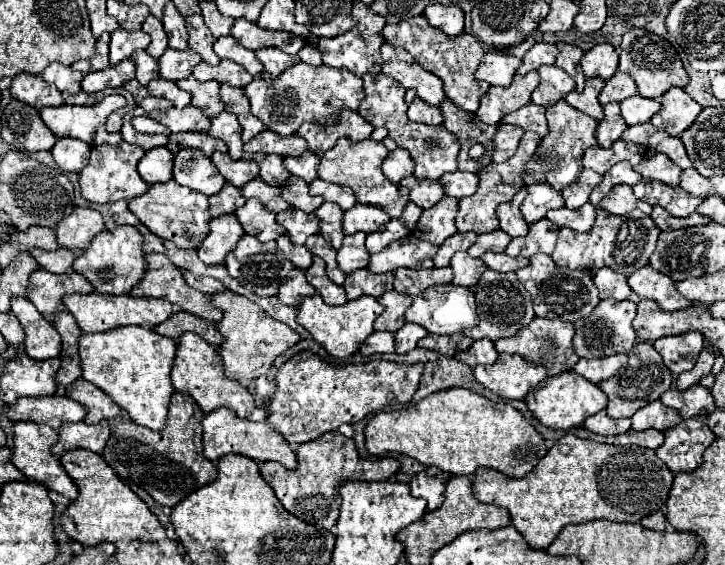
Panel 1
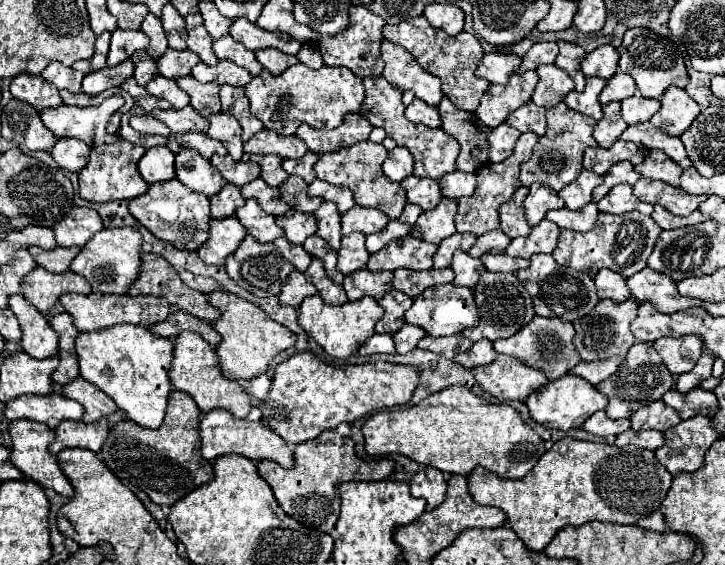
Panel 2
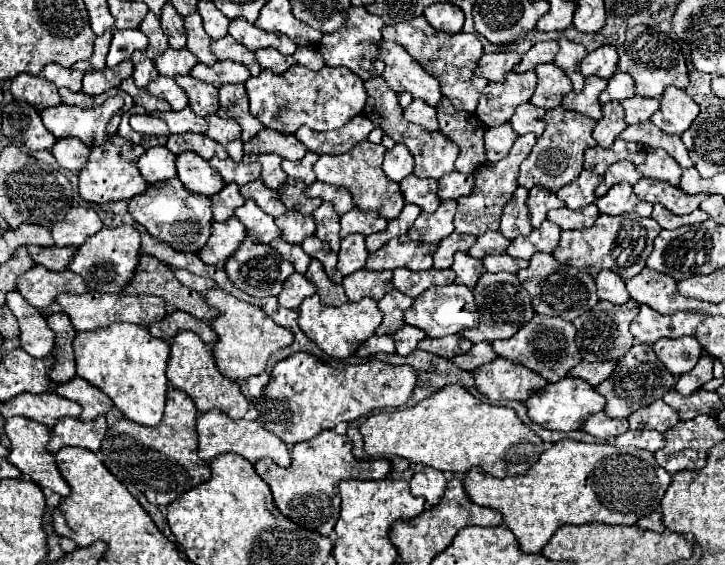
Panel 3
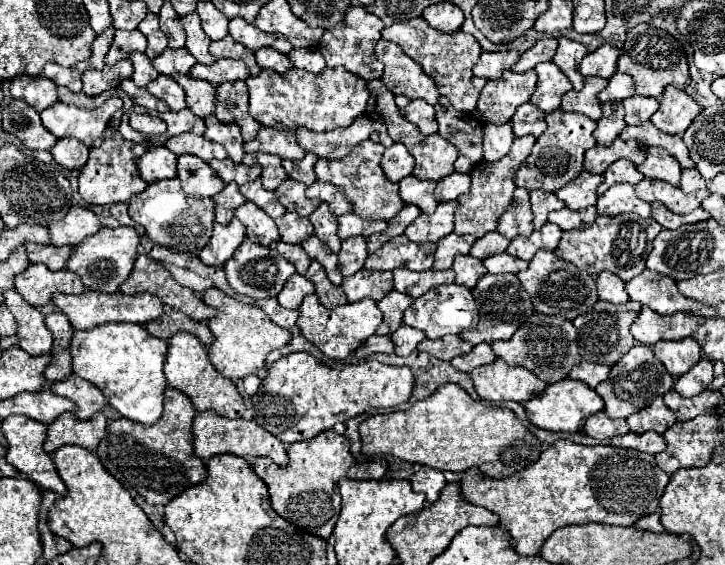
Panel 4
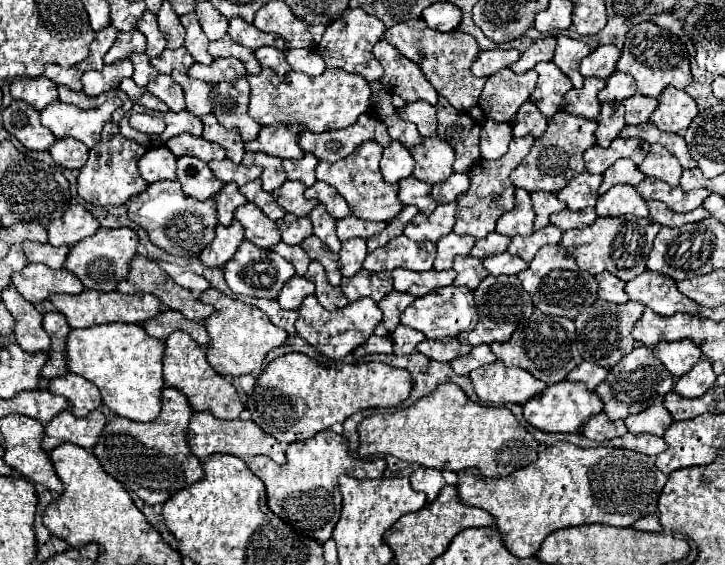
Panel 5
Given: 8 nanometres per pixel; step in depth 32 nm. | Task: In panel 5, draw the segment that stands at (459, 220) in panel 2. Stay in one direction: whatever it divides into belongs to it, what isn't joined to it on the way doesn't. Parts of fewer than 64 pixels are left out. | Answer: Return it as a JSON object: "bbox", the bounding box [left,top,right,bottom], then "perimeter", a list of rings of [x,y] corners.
{"bbox":[454,136,534,238],"perimeter":[[[522,136],[522,138],[512,138],[510,142],[510,150],[500,158],[500,160],[478,160],[474,162],[474,166],[470,168],[468,176],[470,176],[470,188],[466,194],[458,196],[458,210],[456,210],[456,226],[454,232],[456,234],[470,234],[474,238],[486,238],[490,232],[494,232],[496,228],[496,220],[514,208],[514,186],[510,182],[510,172],[522,162],[522,158],[530,152],[534,138]]]}

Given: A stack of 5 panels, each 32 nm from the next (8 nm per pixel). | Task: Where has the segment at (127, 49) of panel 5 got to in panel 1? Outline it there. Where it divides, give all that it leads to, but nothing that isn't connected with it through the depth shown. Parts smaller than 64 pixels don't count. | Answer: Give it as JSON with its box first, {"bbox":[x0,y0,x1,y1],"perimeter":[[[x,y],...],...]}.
{"bbox":[110,30,150,64],"perimeter":[[[114,30],[110,40],[110,64],[118,64],[134,54],[134,50],[144,50],[150,44],[150,36],[146,32],[128,32],[128,30]]]}

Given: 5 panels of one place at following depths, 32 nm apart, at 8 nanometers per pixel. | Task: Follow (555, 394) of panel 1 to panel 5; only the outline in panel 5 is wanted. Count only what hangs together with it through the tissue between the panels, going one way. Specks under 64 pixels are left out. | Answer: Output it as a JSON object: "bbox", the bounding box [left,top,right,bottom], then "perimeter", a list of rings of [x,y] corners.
{"bbox":[522,382,602,434],"perimeter":[[[560,382],[554,386],[548,386],[540,396],[528,400],[522,410],[524,410],[524,418],[530,426],[542,430],[542,432],[550,432],[550,434],[558,434],[558,432],[570,432],[570,434],[578,434],[582,432],[586,420],[590,420],[590,416],[596,416],[602,412],[602,402],[598,400],[598,396],[590,390],[584,390],[582,384],[574,384],[574,382]]]}

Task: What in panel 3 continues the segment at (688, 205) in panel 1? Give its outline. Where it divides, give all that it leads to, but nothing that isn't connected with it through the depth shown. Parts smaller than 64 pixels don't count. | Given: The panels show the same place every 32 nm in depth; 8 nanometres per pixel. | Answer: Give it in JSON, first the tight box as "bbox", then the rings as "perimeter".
{"bbox":[634,178,708,216],"perimeter":[[[642,178],[634,186],[634,192],[640,200],[646,200],[650,204],[658,202],[664,208],[668,208],[670,212],[680,214],[680,216],[696,210],[700,206],[700,202],[708,196],[708,194],[686,194],[686,192],[682,192],[682,188],[676,188],[662,180],[652,180],[652,178]]]}

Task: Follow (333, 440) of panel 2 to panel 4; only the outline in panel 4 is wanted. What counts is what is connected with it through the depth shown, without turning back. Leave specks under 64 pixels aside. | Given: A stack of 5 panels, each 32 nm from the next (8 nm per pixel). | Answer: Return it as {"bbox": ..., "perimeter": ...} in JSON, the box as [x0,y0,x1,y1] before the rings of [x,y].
{"bbox":[252,430,388,540],"perimeter":[[[324,430],[318,436],[294,442],[288,448],[288,466],[278,466],[270,458],[256,458],[252,470],[266,482],[270,494],[270,506],[292,526],[306,530],[318,538],[328,540],[340,514],[338,498],[338,478],[346,476],[357,480],[379,480],[388,470],[384,458],[358,462],[350,454],[350,440],[336,434],[334,430]]]}

